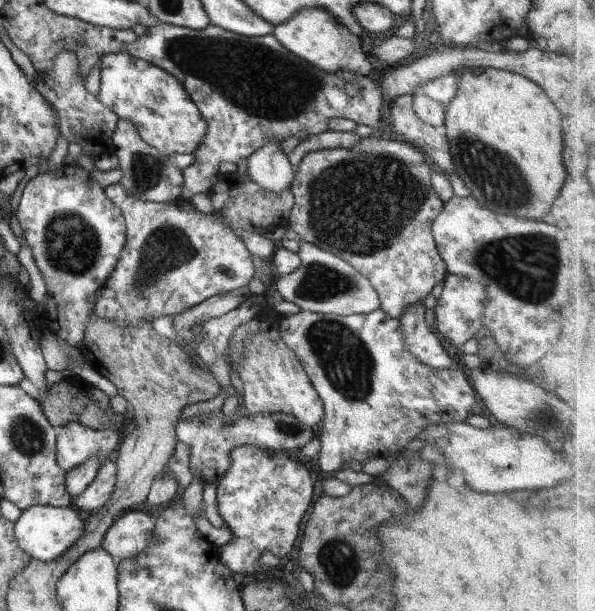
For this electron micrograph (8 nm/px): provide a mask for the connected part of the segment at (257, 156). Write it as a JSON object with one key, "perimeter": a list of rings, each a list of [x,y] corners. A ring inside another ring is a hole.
{"perimeter":[[[269,138],[261,148],[247,157],[247,175],[267,193],[280,193],[290,188],[295,175],[288,154],[281,148],[279,138]]]}

